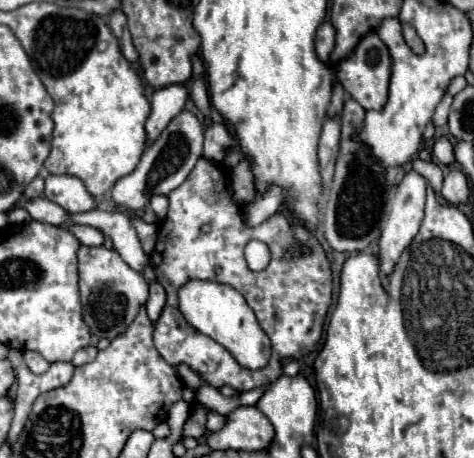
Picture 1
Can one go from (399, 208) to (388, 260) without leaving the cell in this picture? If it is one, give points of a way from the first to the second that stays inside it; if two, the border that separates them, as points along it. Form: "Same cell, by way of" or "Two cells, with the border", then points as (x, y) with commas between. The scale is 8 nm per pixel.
Same cell, by way of (385, 253)

